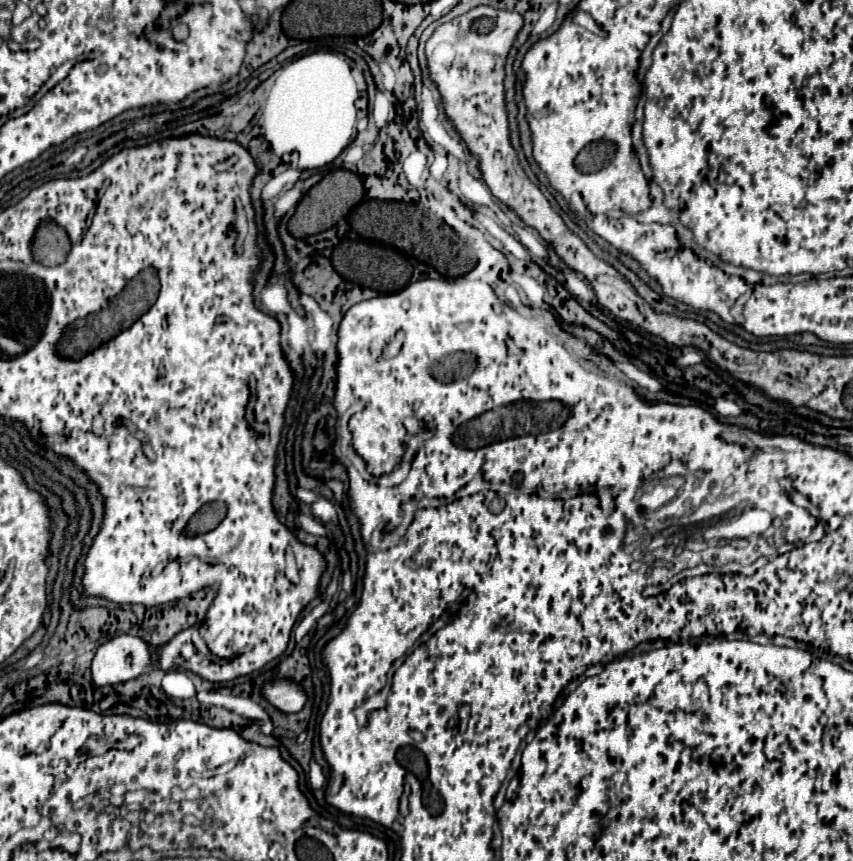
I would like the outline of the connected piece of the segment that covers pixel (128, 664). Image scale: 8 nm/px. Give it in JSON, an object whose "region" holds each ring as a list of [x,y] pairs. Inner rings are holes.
{"region":[[[120,634],[108,642],[104,642],[94,660],[92,660],[92,680],[103,687],[104,684],[120,684],[120,682],[128,682],[132,678],[138,678],[146,668],[150,668],[152,662],[152,648],[150,644],[146,644],[142,638],[138,636],[130,636],[130,634]]]}

